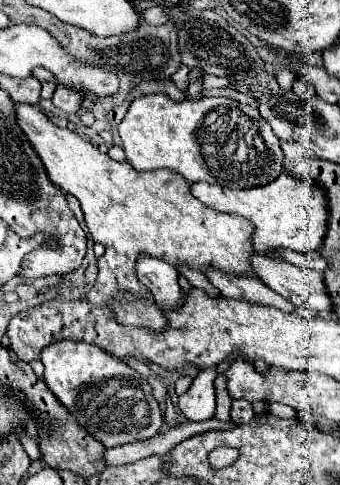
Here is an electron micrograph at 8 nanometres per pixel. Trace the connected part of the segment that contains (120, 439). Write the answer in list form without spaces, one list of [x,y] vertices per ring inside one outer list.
[[[62,340],[44,348],[40,360],[46,368],[46,386],[104,448],[142,442],[160,432],[162,414],[148,380],[96,344]]]

